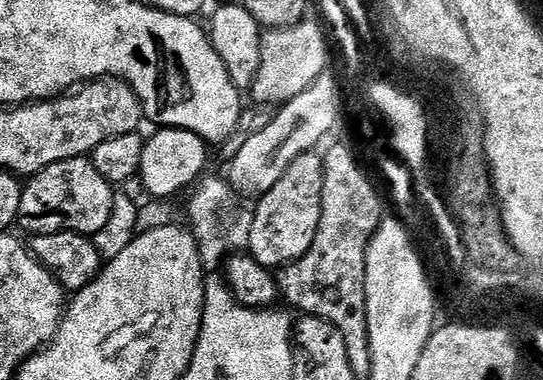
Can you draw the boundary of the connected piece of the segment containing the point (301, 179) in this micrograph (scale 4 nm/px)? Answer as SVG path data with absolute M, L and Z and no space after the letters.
M311 152L296 156L296 160L288 164L288 172L284 172L280 181L263 198L257 199L253 207L254 219L248 254L267 268L285 268L300 260L300 256L312 248L312 240L316 240L316 228L320 228L323 188L323 155Z

